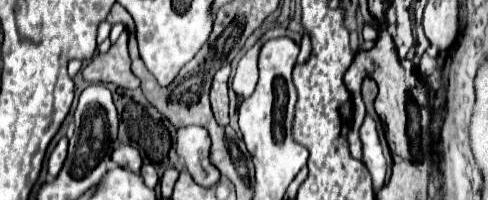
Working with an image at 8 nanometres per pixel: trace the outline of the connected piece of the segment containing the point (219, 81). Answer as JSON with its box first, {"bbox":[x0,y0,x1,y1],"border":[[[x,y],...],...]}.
{"bbox":[210,65,230,125],"border":[[[224,65],[212,81],[210,89],[210,103],[214,117],[220,125],[228,125],[228,77],[230,77],[230,65]]]}

